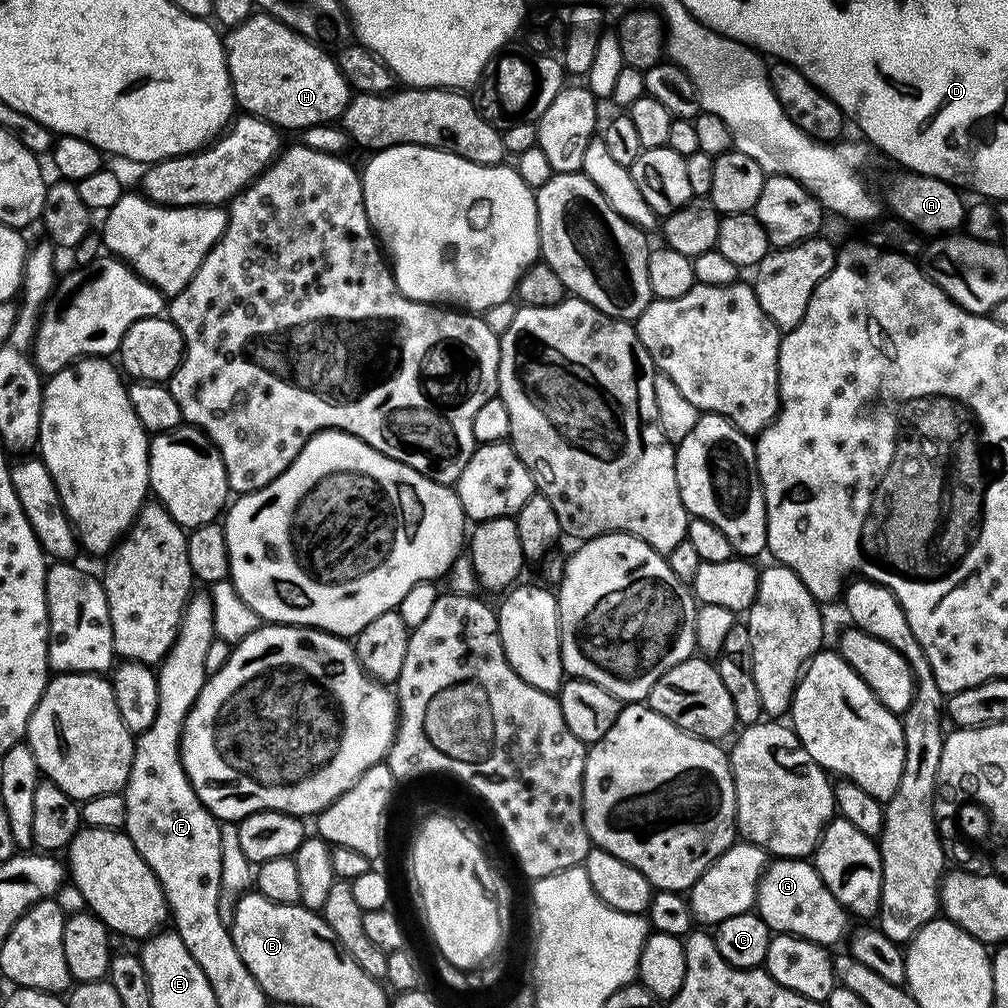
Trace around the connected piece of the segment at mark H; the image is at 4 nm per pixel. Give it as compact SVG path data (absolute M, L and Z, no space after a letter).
M251 14L223 37L224 58L228 61L228 76L232 80L232 94L245 113L276 125L277 129L312 128L343 117L350 99L350 85L331 55L327 56L319 43L302 36L280 20L267 14Z

